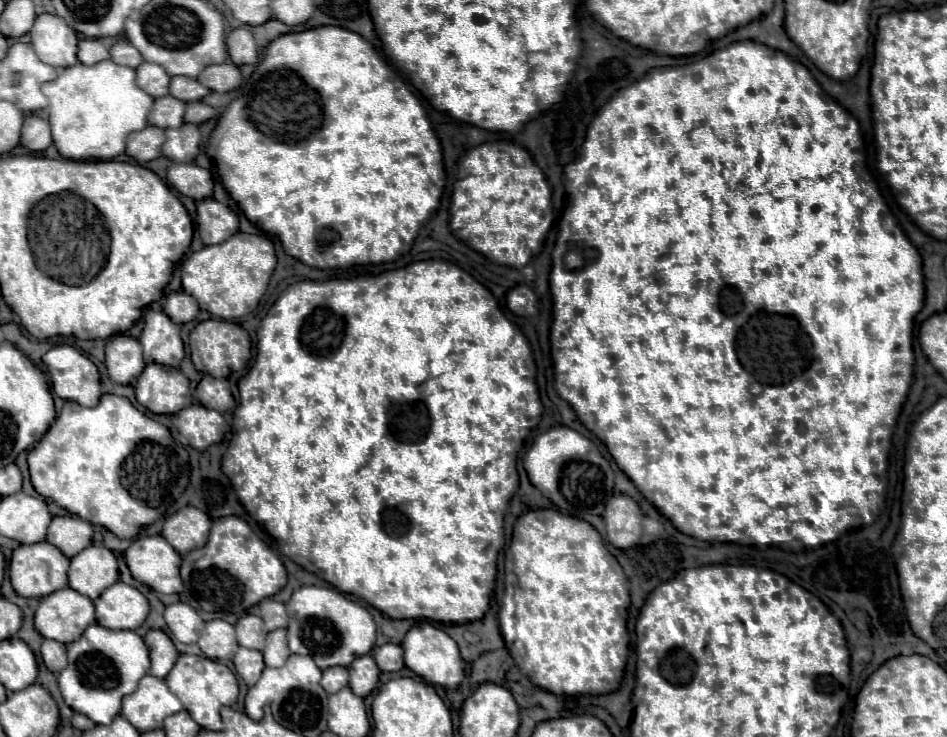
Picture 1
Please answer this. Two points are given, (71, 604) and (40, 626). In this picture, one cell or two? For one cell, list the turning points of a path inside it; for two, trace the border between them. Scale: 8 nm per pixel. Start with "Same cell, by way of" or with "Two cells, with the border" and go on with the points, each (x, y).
Same cell, by way of (48, 602)

